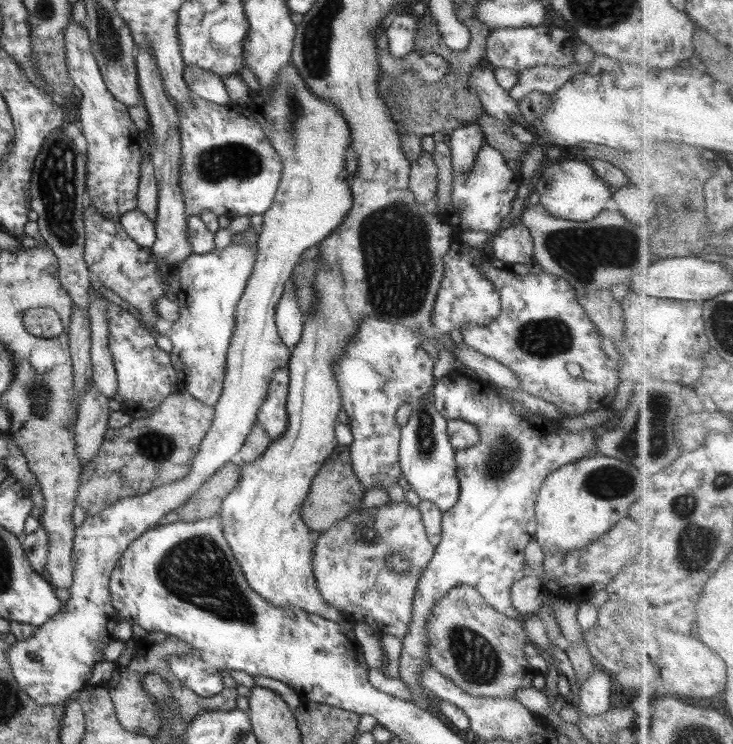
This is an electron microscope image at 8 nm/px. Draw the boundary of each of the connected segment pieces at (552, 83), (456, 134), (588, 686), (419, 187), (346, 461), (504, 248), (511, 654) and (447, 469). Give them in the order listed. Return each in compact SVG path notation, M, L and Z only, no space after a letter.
M572 63L571 65L536 65L522 69L516 86L510 90L510 96L517 102L524 98L526 94L539 90L544 94L551 95L568 80L576 79L579 73L587 71L586 65Z
M477 120L470 121L453 130L449 135L452 174L460 176L460 173L468 173L468 170L472 169L472 162L476 160L476 154L485 143L480 123Z
M596 662L589 665L590 675L580 685L580 703L576 709L579 713L595 717L611 708L612 674L602 671L601 665Z
M423 151L411 162L409 188L414 193L416 202L430 205L438 186L438 167L434 164L432 153Z
M337 445L312 480L308 495L302 503L300 517L308 529L315 534L322 533L336 522L343 520L352 511L352 508L360 507L364 496L365 489L352 469L350 445Z
M515 221L500 229L488 242L494 251L493 255L505 264L533 263L533 238L528 228L520 222Z
M468 585L456 586L436 601L426 619L426 634L426 650L430 663L464 692L486 698L514 699L518 690L532 687L532 678L537 672L530 666L524 654L528 640L521 619L510 618L492 608L476 588Z
M430 392L412 402L412 414L408 422L401 427L399 442L401 476L404 476L421 500L432 502L444 514L455 506L459 497L459 481L455 462L457 450L448 444L446 428L448 421L449 419L438 412L434 406Z

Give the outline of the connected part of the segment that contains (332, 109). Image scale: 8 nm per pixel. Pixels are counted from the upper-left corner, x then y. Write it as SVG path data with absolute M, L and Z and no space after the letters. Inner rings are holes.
M289 62L278 73L276 85L272 89L260 86L259 99L249 110L256 119L271 145L282 158L282 178L280 179L274 202L263 214L263 223L259 229L257 240L256 262L246 283L246 288L236 306L235 327L227 350L225 374L220 398L214 407L214 418L208 432L204 435L199 450L191 461L188 475L181 480L158 486L147 494L126 497L116 501L105 510L87 516L82 526L75 529L71 559L73 562L73 584L69 589L70 598L65 602L66 607L42 626L34 628L32 636L12 642L8 654L8 663L12 667L12 675L18 685L24 689L32 700L40 705L62 705L68 699L88 687L92 676L92 668L97 662L104 661L104 648L116 640L113 635L114 626L119 623L116 610L112 606L109 592L109 577L113 568L119 562L122 553L131 542L142 536L148 529L155 527L170 511L182 507L197 491L228 462L237 460L239 451L252 426L257 423L260 404L268 396L268 382L278 366L288 366L291 349L281 340L275 323L276 304L280 302L286 284L291 280L292 270L299 263L300 256L306 249L320 245L340 222L352 210L352 191L350 191L348 171L346 171L346 152L352 142L352 133L348 121L344 120L341 111L329 100L321 100L314 95L294 63Z

